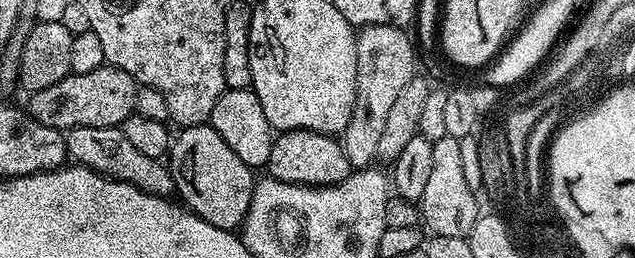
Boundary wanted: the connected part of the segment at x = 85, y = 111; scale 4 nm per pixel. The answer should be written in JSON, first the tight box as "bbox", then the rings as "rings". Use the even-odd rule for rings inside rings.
{"bbox":[27,66,138,130],"rings":[[[106,66],[99,70],[91,70],[91,74],[69,75],[63,82],[55,82],[55,86],[47,86],[47,90],[39,90],[28,97],[27,111],[33,119],[43,122],[43,126],[51,126],[68,130],[79,126],[111,126],[124,125],[125,119],[137,111],[138,82],[127,70],[119,70]]]}

